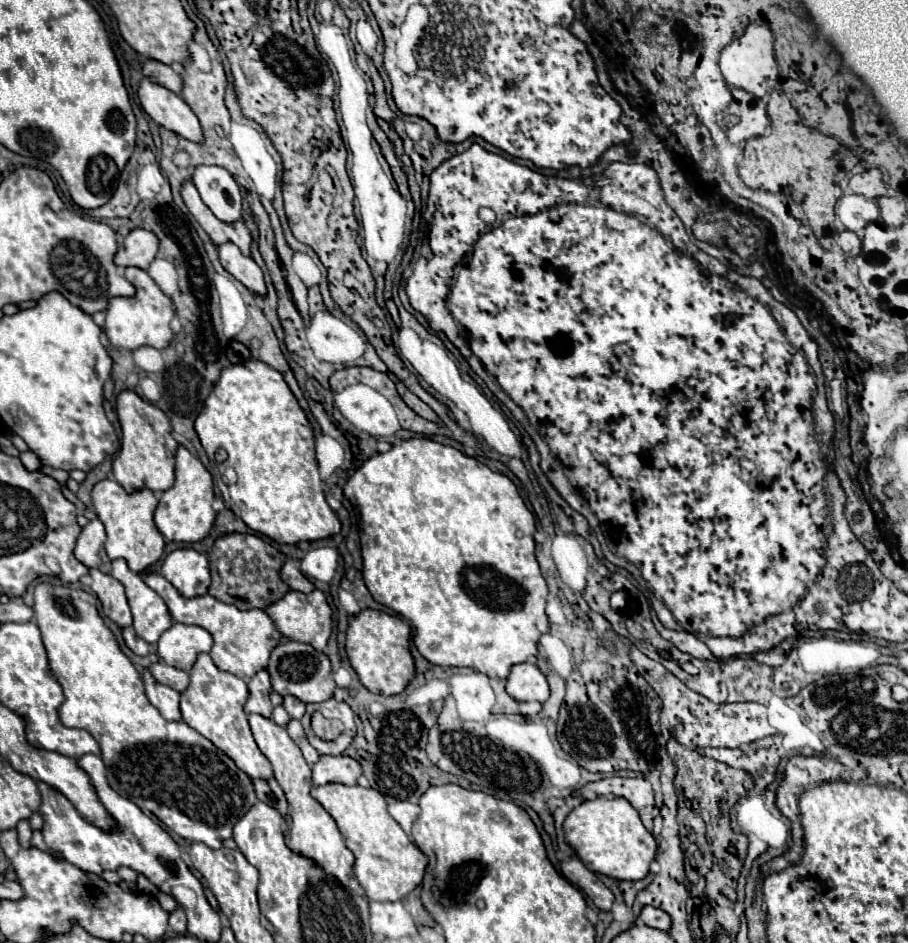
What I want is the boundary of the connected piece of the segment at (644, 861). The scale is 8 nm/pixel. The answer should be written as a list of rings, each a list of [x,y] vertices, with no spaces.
[[[624,797],[584,801],[564,821],[566,841],[574,847],[580,861],[594,873],[608,875],[618,881],[638,881],[648,875],[650,863],[656,859],[656,841],[644,829],[636,809]]]

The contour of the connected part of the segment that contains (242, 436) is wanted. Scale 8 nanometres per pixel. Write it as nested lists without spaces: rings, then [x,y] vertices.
[[[256,359],[224,369],[196,417],[196,433],[208,455],[214,455],[218,447],[226,449],[228,459],[220,463],[218,469],[222,475],[228,467],[236,471],[236,483],[224,479],[232,497],[230,509],[250,529],[270,537],[276,543],[288,545],[296,545],[300,541],[318,541],[340,533],[340,521],[324,497],[314,451],[314,431],[280,371]]]

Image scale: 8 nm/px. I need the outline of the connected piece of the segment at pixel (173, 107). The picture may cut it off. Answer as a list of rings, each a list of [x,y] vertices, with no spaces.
[[[144,79],[140,83],[138,97],[140,97],[144,111],[158,125],[174,131],[176,135],[180,135],[192,143],[204,143],[204,131],[200,127],[200,121],[180,95],[172,93],[170,89],[162,87],[162,85],[156,85],[156,83]]]

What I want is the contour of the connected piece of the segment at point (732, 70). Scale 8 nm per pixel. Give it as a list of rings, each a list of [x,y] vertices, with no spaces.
[[[750,23],[744,31],[744,35],[736,41],[732,41],[720,57],[720,69],[722,75],[726,79],[728,85],[732,87],[740,87],[756,97],[766,97],[768,93],[772,93],[774,89],[780,87],[780,79],[778,79],[778,65],[774,59],[774,37],[772,31],[766,25],[760,23]]]

